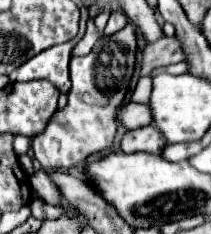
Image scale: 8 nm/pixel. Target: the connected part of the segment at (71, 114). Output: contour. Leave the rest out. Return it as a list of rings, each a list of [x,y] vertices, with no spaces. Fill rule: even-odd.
[[[128,24],[124,30],[112,36],[102,36],[88,56],[72,56],[70,60],[72,88],[68,92],[68,104],[58,110],[50,118],[46,130],[32,140],[34,158],[40,162],[42,170],[30,178],[30,184],[32,190],[50,206],[60,206],[64,200],[60,188],[56,188],[56,184],[52,184],[50,180],[52,170],[70,170],[82,166],[90,154],[112,146],[118,128],[116,114],[118,108],[124,104],[136,64],[138,44],[134,30],[136,28]]]

